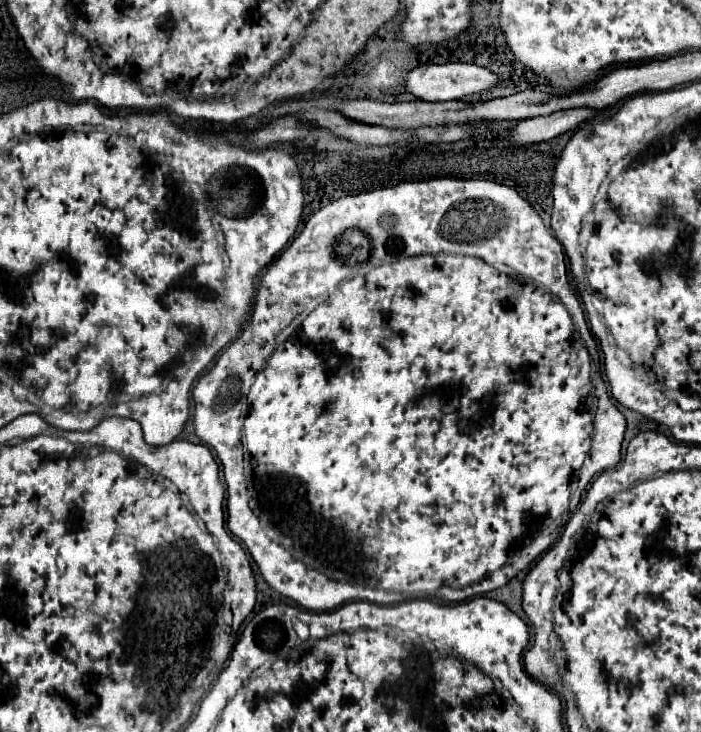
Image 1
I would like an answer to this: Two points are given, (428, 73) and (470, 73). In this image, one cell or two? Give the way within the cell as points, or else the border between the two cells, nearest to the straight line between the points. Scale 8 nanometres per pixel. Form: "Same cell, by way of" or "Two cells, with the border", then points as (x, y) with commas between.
Same cell, by way of (449, 69)

